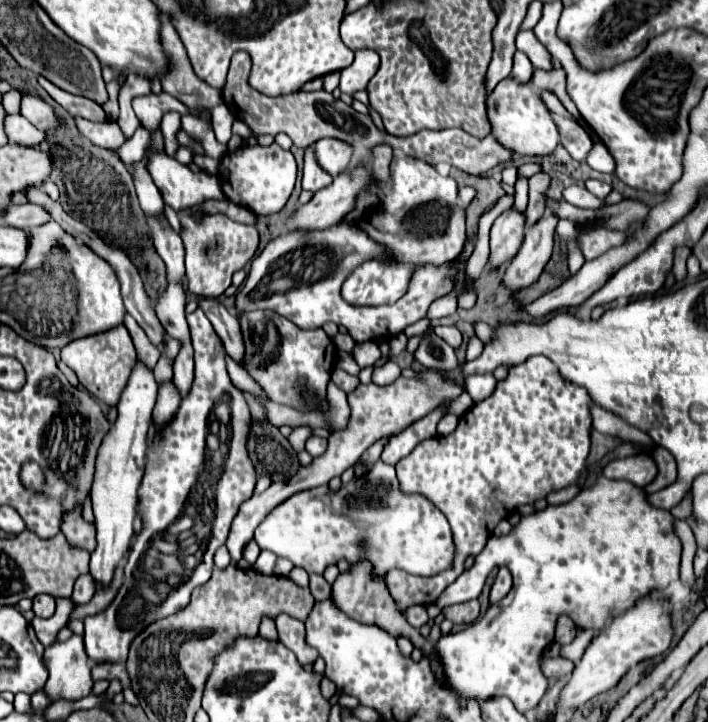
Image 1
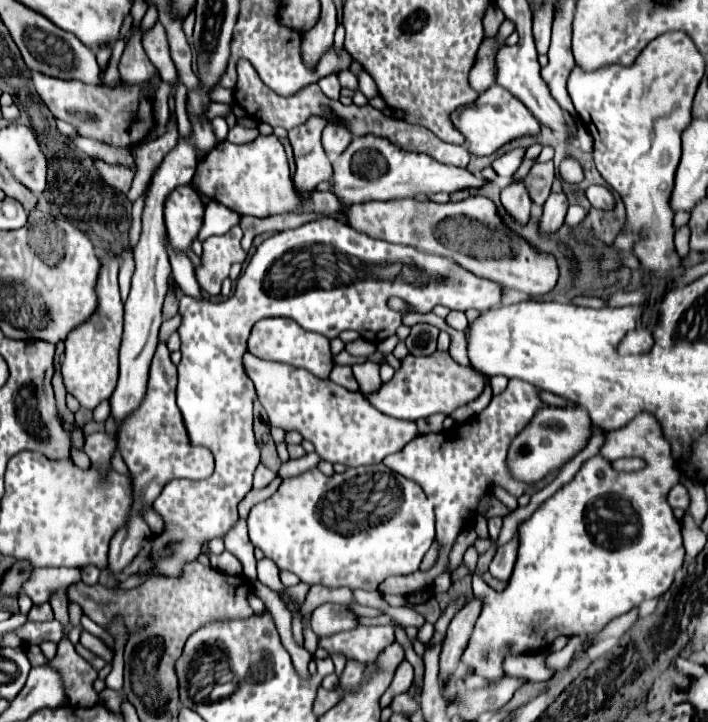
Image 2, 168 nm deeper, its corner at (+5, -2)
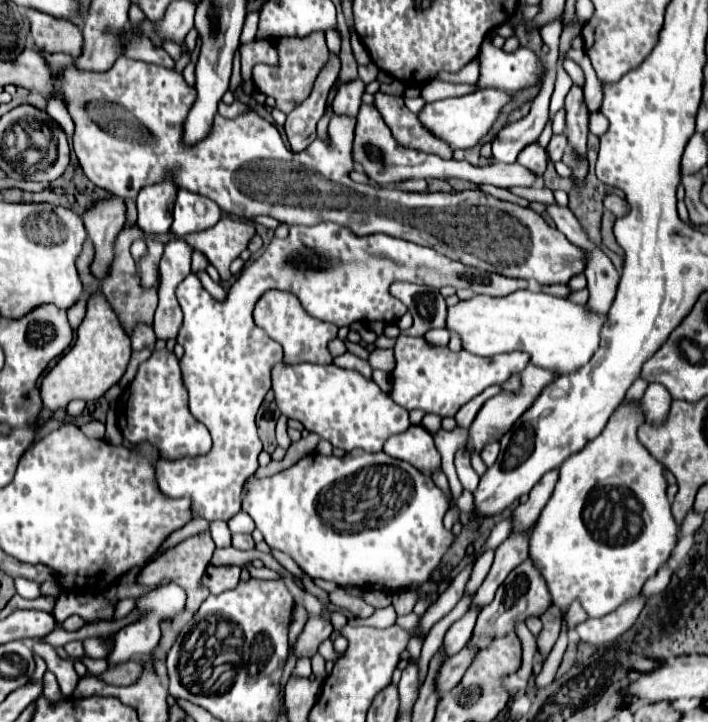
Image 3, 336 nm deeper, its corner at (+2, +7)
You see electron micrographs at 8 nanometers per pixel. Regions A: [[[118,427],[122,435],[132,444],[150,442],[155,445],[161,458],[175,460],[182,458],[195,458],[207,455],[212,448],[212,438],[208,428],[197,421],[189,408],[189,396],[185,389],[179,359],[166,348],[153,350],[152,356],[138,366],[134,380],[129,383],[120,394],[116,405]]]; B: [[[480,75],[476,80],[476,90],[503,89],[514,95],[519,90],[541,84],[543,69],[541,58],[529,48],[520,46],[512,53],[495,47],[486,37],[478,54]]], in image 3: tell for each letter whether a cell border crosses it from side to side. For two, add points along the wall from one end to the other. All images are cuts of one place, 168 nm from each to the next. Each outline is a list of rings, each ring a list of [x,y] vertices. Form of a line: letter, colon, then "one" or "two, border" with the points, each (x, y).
A: one
B: one

